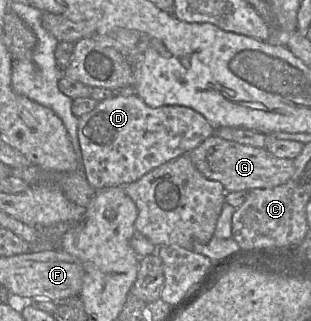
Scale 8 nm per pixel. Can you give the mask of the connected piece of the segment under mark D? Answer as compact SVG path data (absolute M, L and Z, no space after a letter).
M116 95L100 101L91 112L78 119L82 171L88 183L96 191L110 187L124 187L134 183L153 169L180 156L188 155L215 134L215 127L199 112L179 105L153 108L146 105L137 95Z

